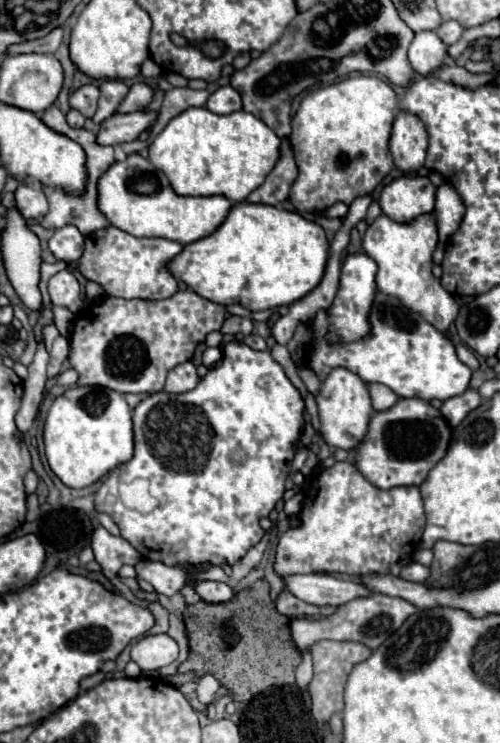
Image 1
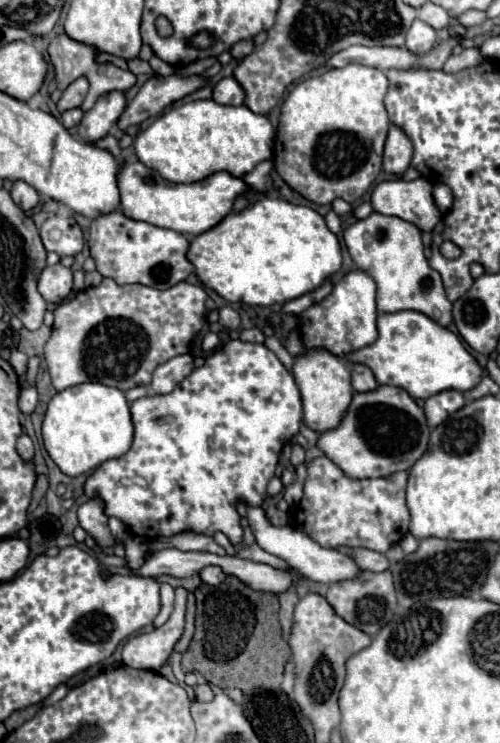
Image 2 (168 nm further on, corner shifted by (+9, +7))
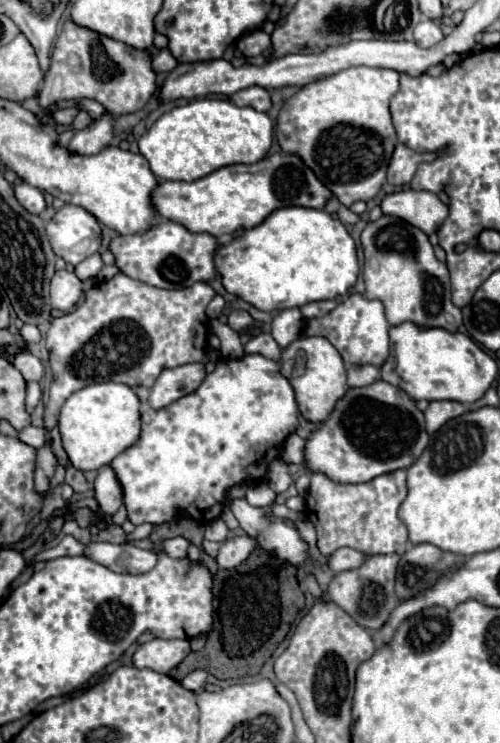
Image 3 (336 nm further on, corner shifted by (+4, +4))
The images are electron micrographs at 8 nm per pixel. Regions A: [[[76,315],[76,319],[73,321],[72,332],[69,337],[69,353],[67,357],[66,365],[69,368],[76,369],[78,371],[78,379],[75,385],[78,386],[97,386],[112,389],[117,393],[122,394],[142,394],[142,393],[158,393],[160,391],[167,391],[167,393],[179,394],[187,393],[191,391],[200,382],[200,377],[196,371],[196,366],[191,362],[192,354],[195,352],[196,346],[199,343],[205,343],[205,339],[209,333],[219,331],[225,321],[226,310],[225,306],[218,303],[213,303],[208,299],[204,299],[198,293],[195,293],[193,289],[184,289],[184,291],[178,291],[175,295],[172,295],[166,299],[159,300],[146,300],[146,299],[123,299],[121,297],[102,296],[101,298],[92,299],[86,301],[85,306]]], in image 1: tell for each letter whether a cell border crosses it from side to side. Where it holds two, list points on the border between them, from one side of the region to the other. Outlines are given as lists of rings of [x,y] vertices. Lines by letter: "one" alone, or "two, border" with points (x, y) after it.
A: two, border (190, 361), (180, 362), (167, 374), (164, 379), (163, 389)

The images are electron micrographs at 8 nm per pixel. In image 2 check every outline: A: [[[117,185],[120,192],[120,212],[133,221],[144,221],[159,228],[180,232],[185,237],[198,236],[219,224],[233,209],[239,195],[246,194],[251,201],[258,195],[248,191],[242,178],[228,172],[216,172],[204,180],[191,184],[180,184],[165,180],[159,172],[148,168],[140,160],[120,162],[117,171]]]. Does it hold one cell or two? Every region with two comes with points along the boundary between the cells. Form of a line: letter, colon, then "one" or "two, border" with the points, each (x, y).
A: one

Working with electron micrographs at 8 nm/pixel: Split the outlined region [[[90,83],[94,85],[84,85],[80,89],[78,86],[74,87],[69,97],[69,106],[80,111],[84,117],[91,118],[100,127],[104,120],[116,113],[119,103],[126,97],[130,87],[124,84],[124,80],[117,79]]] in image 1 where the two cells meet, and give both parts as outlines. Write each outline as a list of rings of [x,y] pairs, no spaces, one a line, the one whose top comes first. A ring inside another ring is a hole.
[[[103,79],[99,81],[100,96],[97,110],[93,117],[91,117],[92,121],[99,127],[104,120],[109,119],[116,113],[119,103],[129,92],[130,87],[124,83],[124,80],[117,79]]]
[[[90,83],[94,85],[84,85],[80,89],[78,89],[78,86],[74,87],[69,97],[71,109],[80,111],[87,118],[91,118],[95,114],[100,96],[98,83]]]

